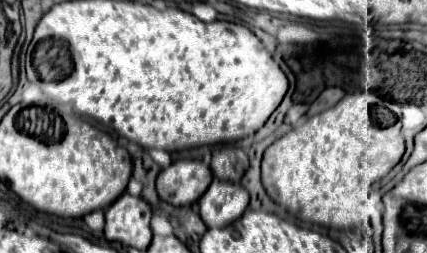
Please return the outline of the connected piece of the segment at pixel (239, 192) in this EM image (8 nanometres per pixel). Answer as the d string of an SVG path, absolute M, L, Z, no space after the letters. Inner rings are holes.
M213 180L203 198L199 198L199 212L207 226L227 226L239 218L249 206L249 194L241 184Z

